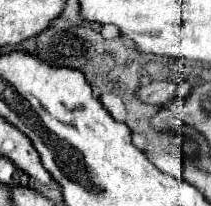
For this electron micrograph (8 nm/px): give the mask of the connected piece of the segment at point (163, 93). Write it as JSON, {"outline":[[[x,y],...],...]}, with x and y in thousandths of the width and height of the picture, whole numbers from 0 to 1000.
{"outline":[[[706,393],[706,403],[678,403],[649,422],[649,471],[678,500],[716,500],[716,510],[763,519],[763,510],[782,510],[782,490],[801,500],[810,481],[829,481],[839,461],[886,451],[886,442],[905,442],[896,413],[858,422],[810,393]]]}

